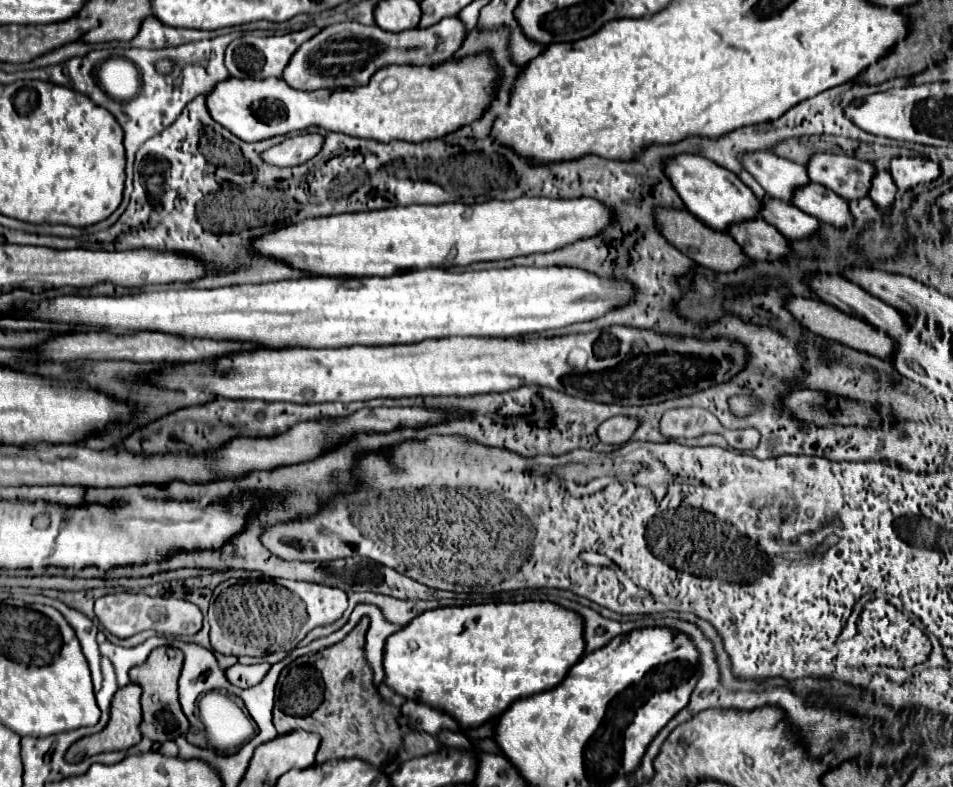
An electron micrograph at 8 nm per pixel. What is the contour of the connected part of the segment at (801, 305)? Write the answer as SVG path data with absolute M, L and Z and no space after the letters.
M791 298L789 304L787 304L789 312L813 334L821 336L821 338L827 338L827 340L835 340L835 342L841 342L849 348L855 348L855 350L863 350L863 352L869 352L873 356L879 356L879 358L885 358L885 360L891 360L891 354L895 350L895 342L885 334L885 332L879 332L877 328L873 328L871 324L863 322L863 320L855 320L843 312L839 312L837 308L821 302L821 300L807 300L807 298Z

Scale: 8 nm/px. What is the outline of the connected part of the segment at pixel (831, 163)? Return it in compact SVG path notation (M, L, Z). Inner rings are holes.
M813 154L807 162L811 182L823 184L845 200L863 198L871 188L871 178L879 170L871 162L839 154Z

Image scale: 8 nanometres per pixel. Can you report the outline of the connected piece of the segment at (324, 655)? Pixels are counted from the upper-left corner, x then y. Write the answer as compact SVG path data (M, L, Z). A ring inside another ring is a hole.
M365 616L341 642L319 654L293 660L277 680L273 724L279 734L301 728L321 736L317 764L337 758L361 758L373 766L383 766L403 746L407 720L399 708L379 696L371 668L367 668L363 652L367 628L369 618Z

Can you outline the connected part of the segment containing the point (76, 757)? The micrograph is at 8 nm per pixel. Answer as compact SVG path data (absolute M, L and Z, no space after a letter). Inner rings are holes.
M127 684L123 688L119 688L113 696L113 702L111 702L111 718L107 722L107 726L93 734L93 736L85 736L81 740L77 740L65 754L65 760L67 762L81 762L83 758L87 756L93 756L93 754L101 754L101 752L113 752L113 750L127 750L131 746L135 746L139 740L141 740L141 732L139 732L139 724L141 724L141 704L139 704L139 698L141 698L141 688L137 684Z

